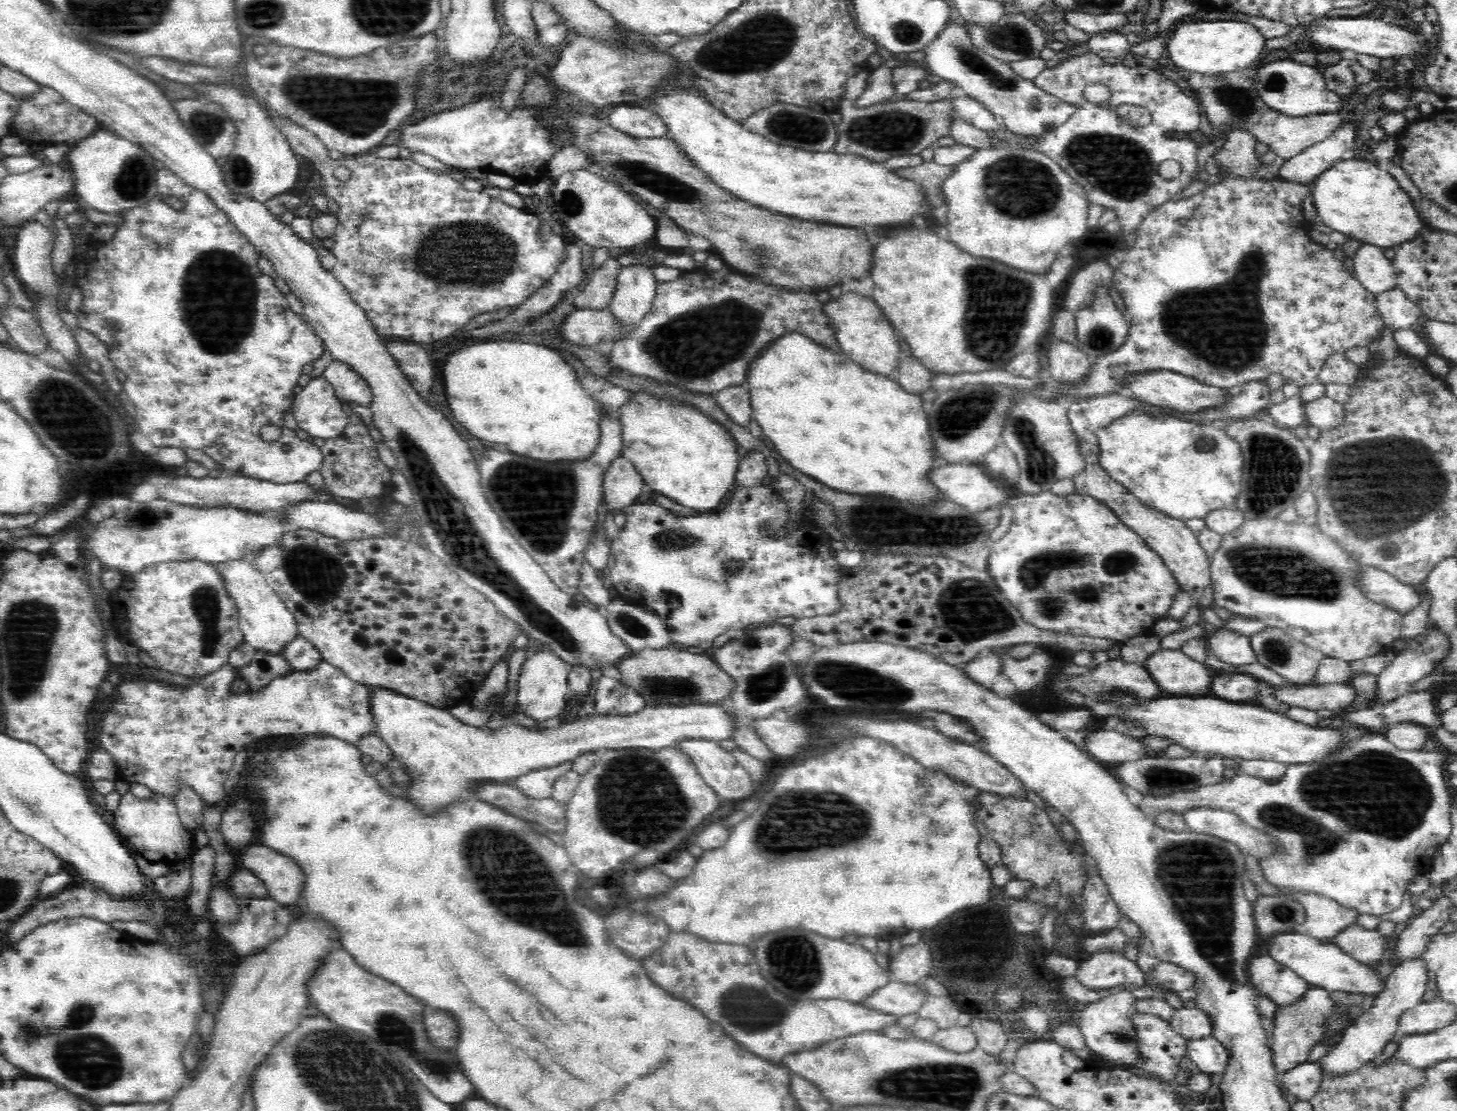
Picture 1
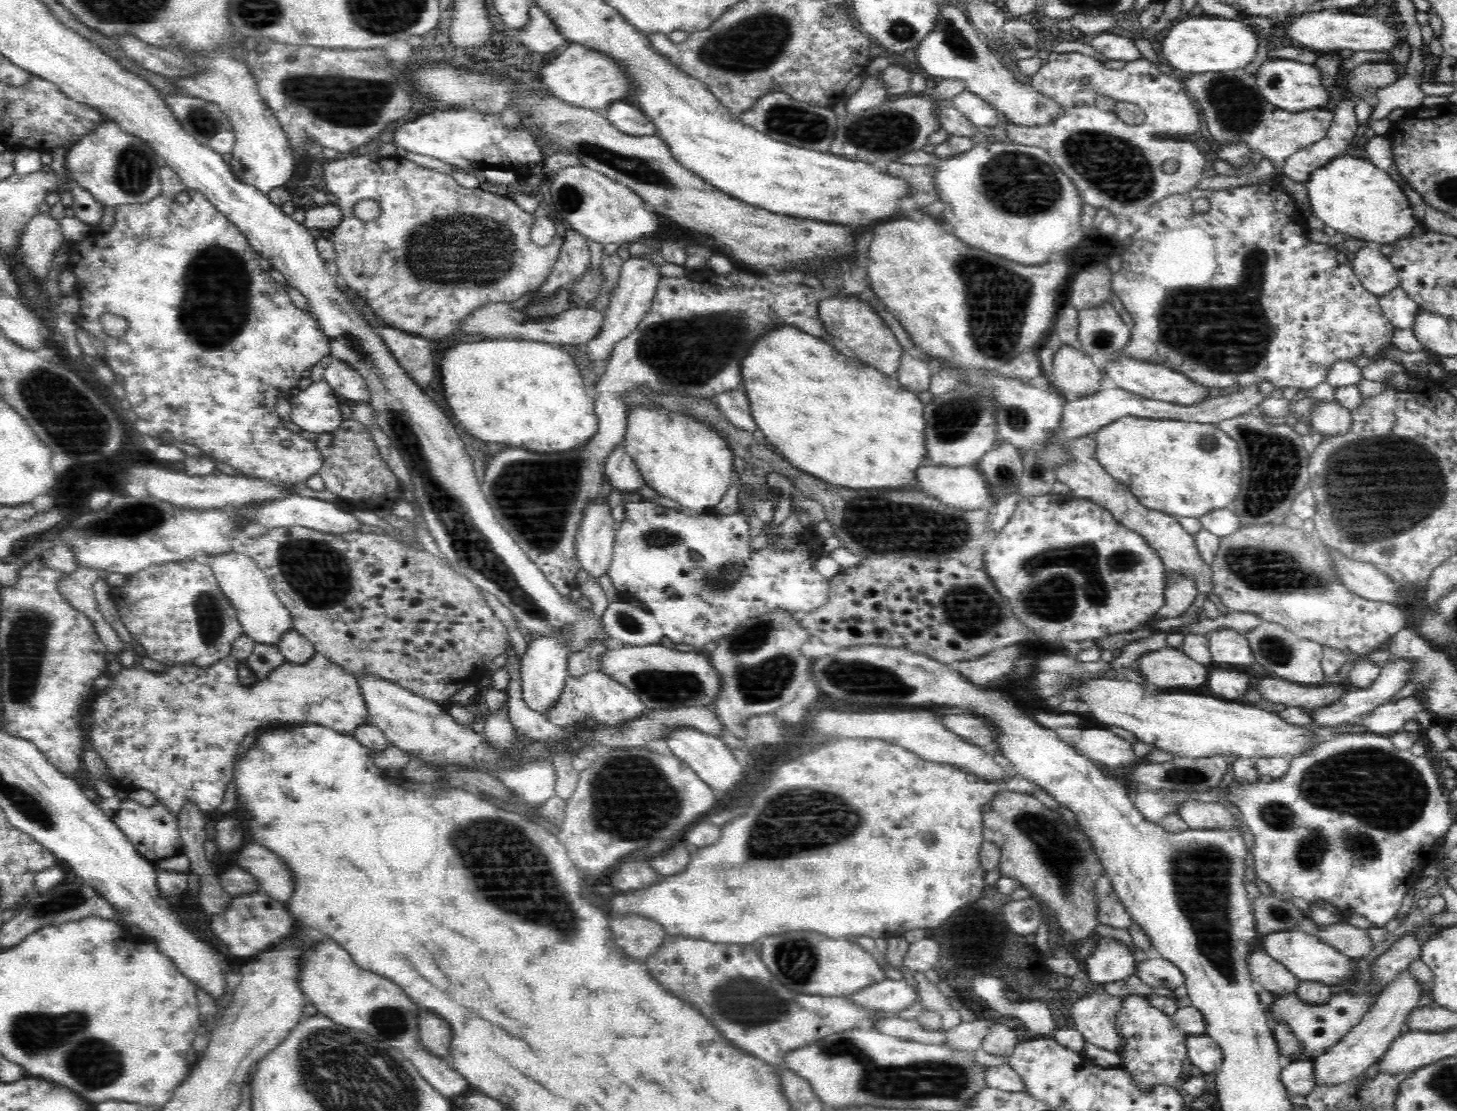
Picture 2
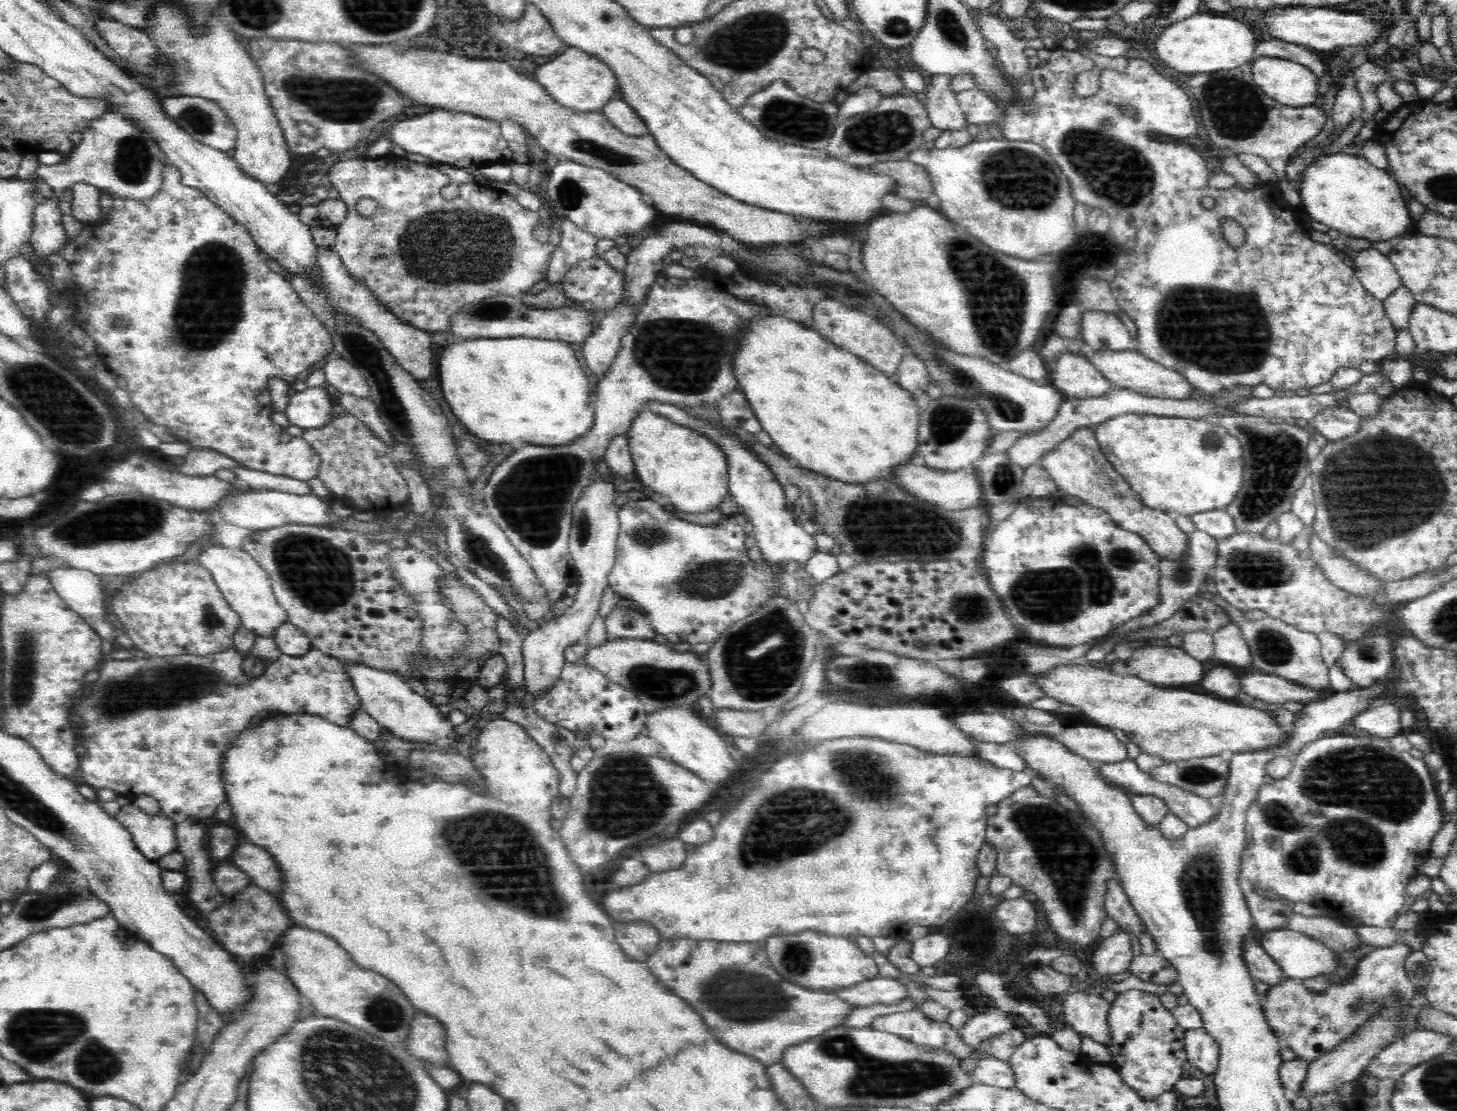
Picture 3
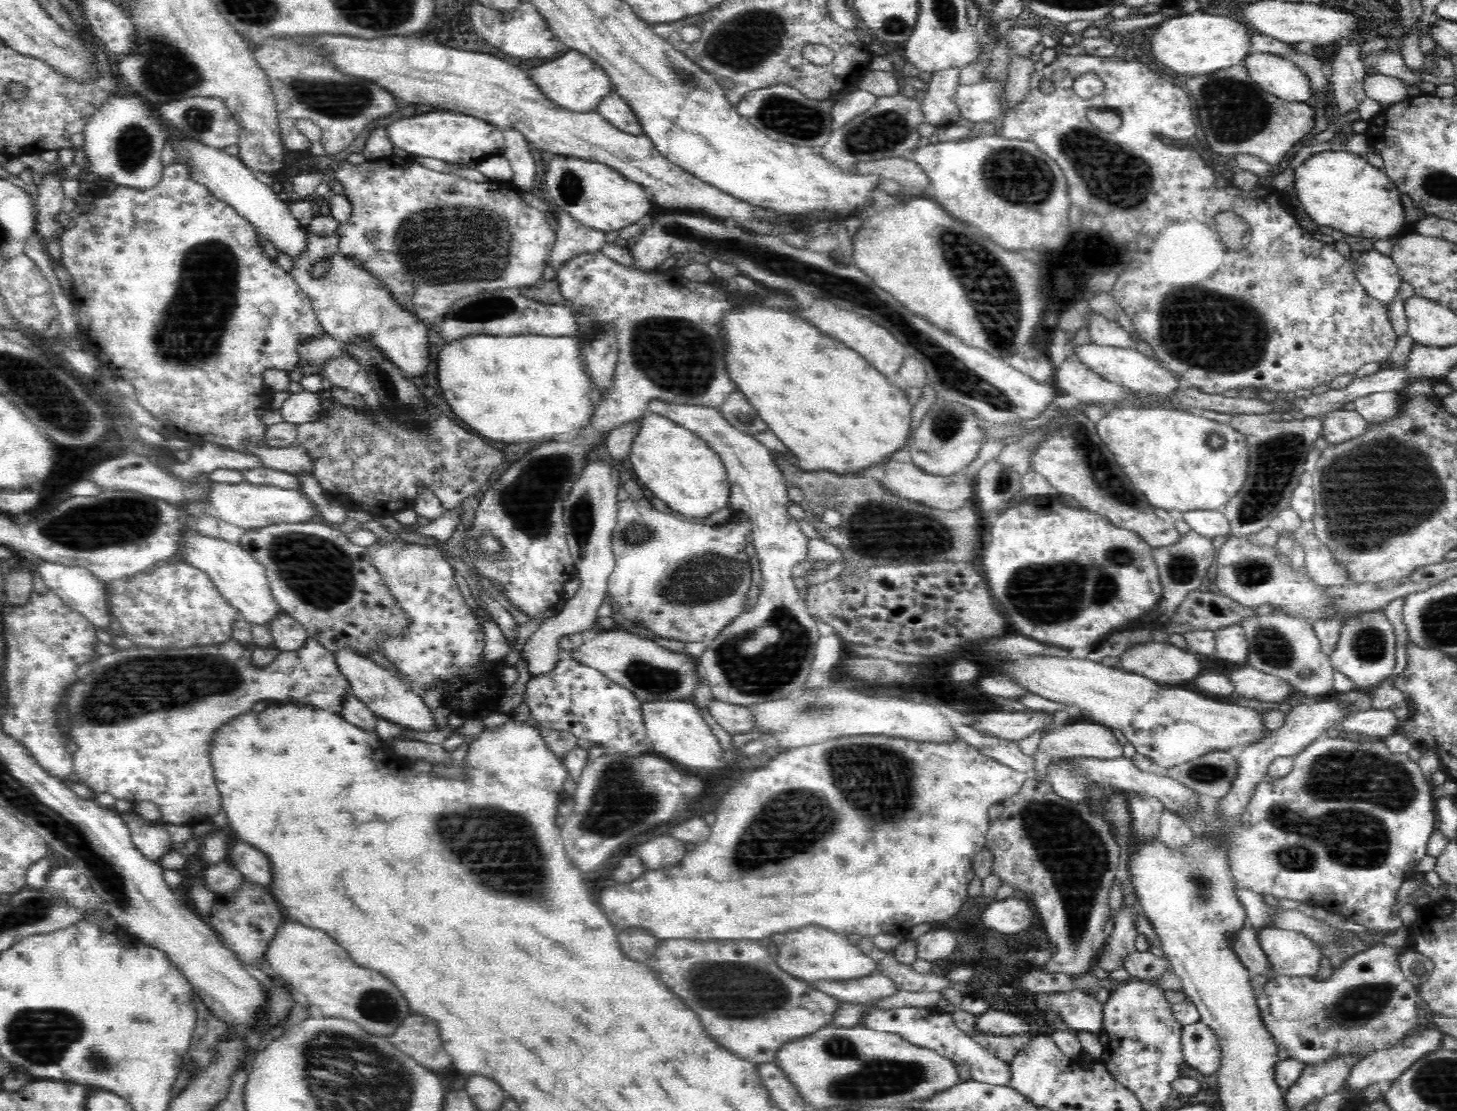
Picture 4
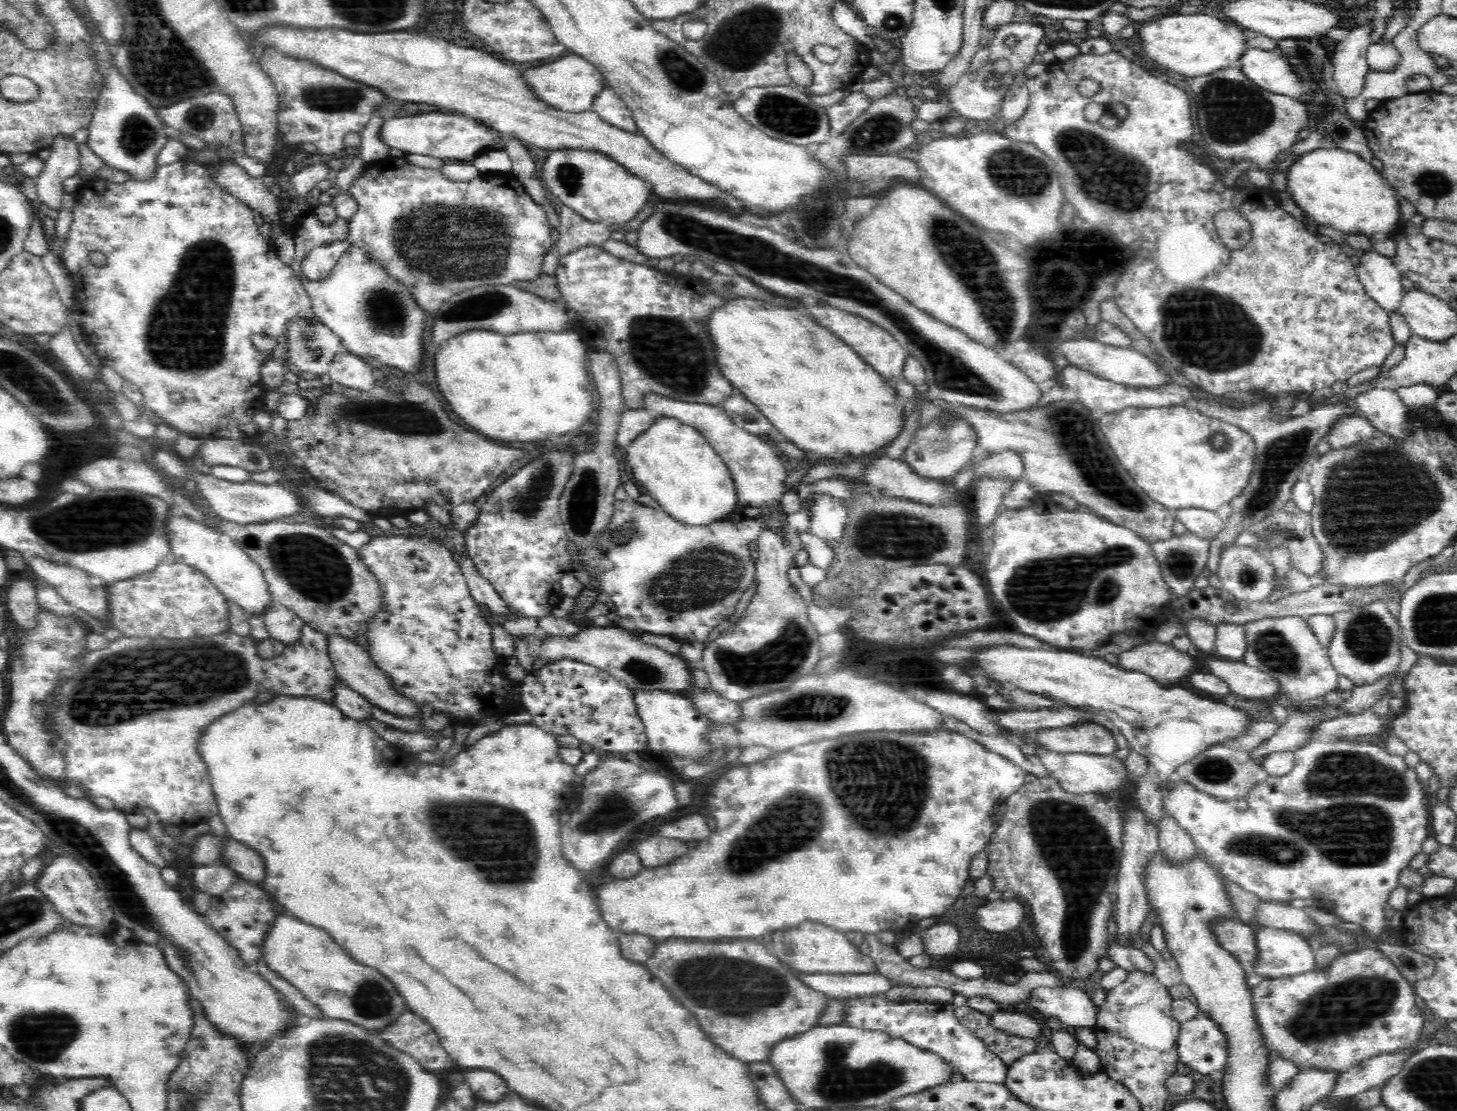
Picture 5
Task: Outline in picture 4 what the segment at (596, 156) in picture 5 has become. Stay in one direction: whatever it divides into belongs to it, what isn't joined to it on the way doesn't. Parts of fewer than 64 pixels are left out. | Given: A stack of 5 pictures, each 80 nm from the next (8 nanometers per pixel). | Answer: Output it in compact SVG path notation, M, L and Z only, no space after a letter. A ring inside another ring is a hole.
M550 155L550 164L544 174L546 184L543 196L552 198L553 208L566 211L575 222L591 230L610 232L632 222L638 222L652 210L652 199L638 183L628 181L619 172L604 167L602 163L564 155Z

